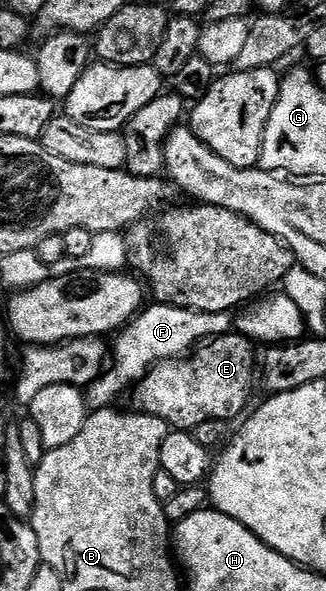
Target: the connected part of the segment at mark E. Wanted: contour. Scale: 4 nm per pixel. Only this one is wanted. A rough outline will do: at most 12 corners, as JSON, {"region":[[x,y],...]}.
{"region":[[217,335],[154,363],[132,406],[178,431],[232,421],[255,347]]}

